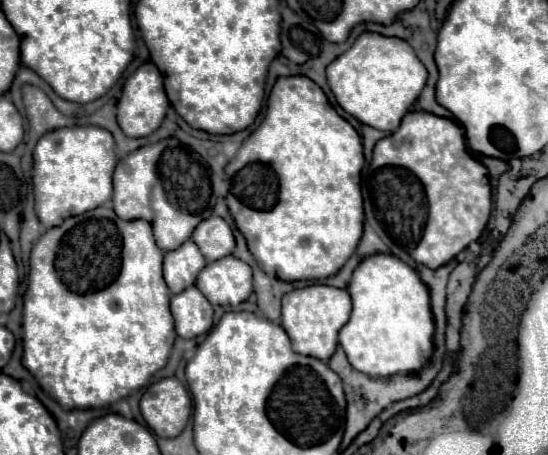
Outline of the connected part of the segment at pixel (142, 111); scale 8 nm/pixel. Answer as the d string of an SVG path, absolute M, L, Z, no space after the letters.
M147 61L125 81L125 87L123 87L123 93L121 93L121 99L117 105L119 127L123 129L123 133L127 137L147 137L159 129L159 125L167 113L167 107L169 107L169 99L163 89L163 77L161 77L159 69L151 61Z

